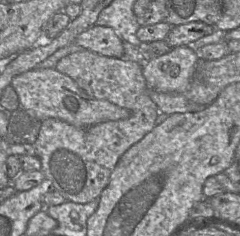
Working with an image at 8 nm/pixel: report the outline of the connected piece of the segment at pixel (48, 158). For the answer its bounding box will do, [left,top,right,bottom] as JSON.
[34,49,161,204]

